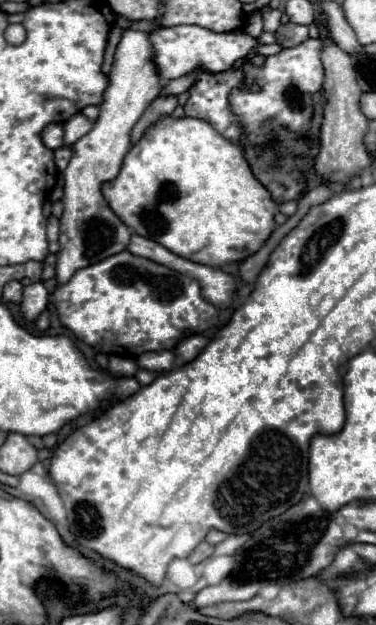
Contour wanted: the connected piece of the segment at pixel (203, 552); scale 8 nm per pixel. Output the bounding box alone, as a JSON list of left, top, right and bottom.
[189,542,213,564]

